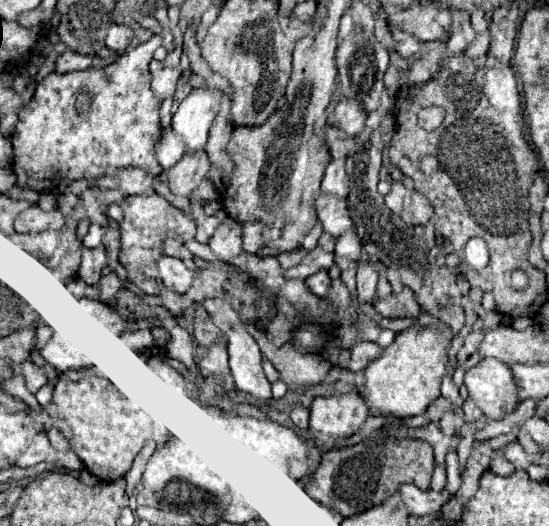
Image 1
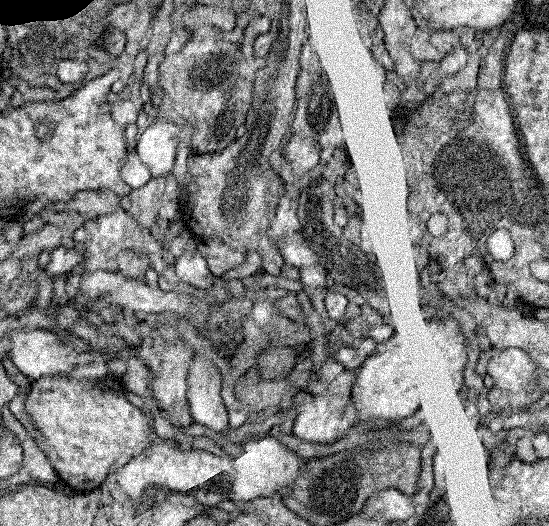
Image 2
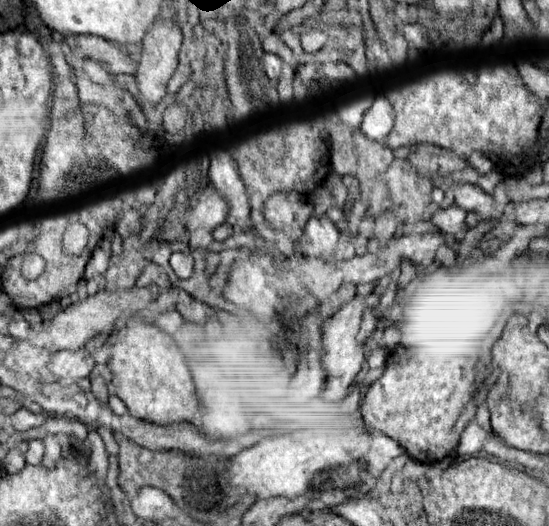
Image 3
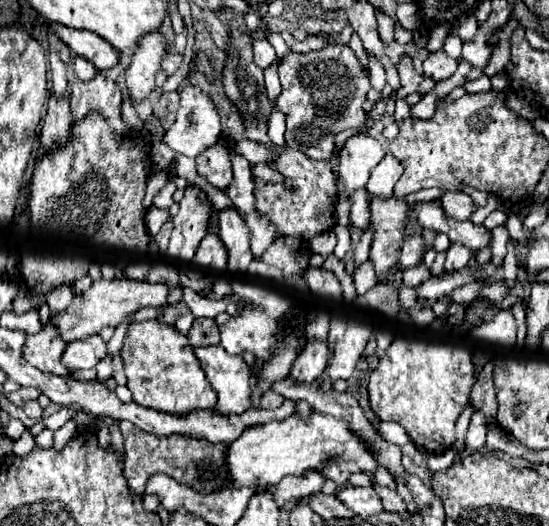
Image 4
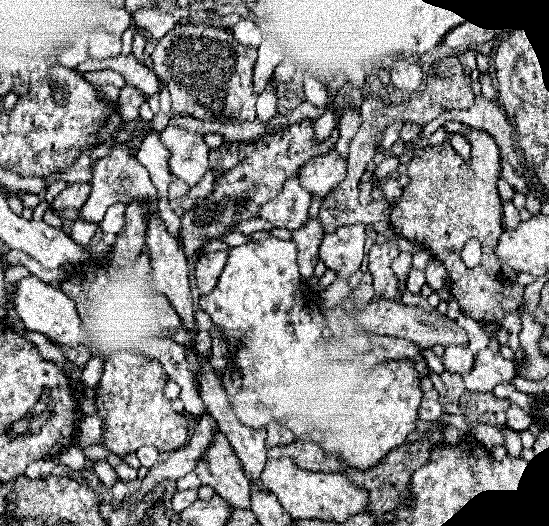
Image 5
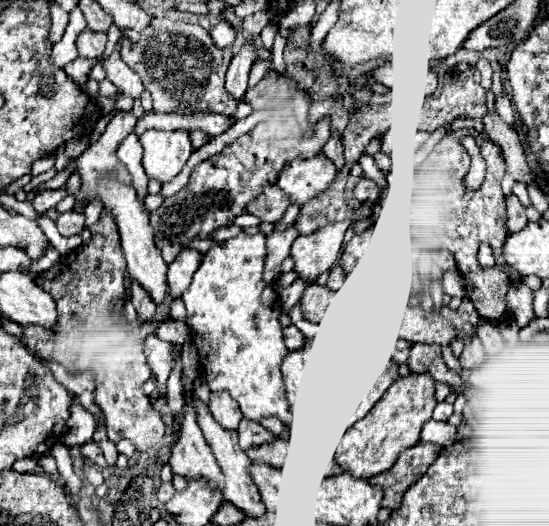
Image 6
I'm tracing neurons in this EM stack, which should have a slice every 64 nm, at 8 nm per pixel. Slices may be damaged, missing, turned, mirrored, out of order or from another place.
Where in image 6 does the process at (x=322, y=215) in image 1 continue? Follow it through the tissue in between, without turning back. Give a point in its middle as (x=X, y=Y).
(x=316, y=253)

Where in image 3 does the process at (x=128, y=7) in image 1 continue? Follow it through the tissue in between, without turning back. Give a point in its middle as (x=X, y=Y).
(x=456, y=37)

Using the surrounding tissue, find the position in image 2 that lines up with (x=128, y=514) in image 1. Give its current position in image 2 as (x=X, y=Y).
(x=103, y=523)

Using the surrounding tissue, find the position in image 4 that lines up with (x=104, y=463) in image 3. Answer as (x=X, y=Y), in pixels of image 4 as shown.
(x=111, y=451)

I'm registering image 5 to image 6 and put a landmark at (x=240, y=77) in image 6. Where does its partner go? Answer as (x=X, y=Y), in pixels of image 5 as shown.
(x=259, y=81)

